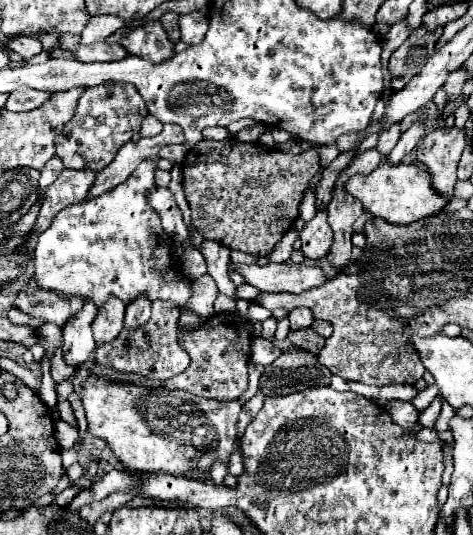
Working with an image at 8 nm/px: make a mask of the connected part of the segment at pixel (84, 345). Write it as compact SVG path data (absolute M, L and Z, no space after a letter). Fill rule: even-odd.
M85 302L83 310L63 326L63 358L73 368L85 364L95 350L91 320L95 318L95 304Z

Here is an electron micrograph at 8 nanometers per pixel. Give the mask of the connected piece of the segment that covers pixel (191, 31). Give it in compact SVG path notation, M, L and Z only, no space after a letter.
M199 8L195 12L189 12L179 18L179 28L181 28L181 40L195 46L201 42L209 28L209 10Z

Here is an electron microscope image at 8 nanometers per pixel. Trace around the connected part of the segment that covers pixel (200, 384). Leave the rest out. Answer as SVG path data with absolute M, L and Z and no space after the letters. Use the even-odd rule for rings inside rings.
M237 312L215 314L195 330L179 330L179 346L191 356L185 372L165 380L167 390L187 390L215 400L237 400L247 390L247 360L251 356L251 322Z

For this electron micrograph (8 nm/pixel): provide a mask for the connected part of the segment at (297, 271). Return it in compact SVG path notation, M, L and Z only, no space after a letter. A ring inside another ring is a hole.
M235 264L233 266L247 284L253 284L261 292L305 292L327 282L323 268L303 264Z

